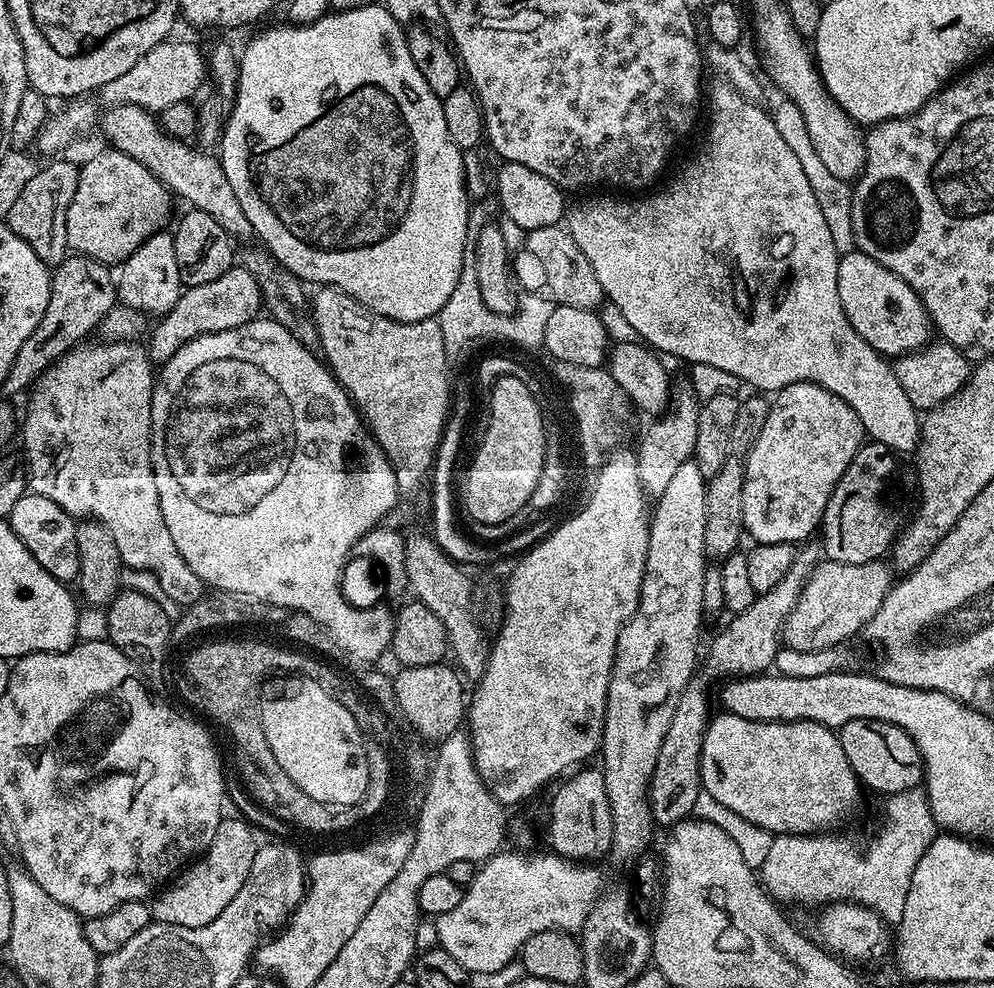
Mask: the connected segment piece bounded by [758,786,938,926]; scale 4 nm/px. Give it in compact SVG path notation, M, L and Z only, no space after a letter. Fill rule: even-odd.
M923 787L902 790L889 795L883 802L884 821L865 848L859 848L848 836L836 836L840 834L773 835L766 862L762 862L758 870L768 895L785 905L860 904L877 912L885 924L899 924L914 866L918 866L922 854L926 854L930 842L938 834L938 826L930 814Z

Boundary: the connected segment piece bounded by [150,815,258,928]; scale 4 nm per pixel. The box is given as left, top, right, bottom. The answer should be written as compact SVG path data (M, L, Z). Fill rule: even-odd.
M230 816L221 819L218 834L214 834L214 842L210 842L204 855L189 863L179 873L178 878L155 893L150 904L155 923L191 928L206 926L206 922L214 922L214 918L218 918L218 914L222 914L222 910L226 910L226 906L234 902L234 894L242 890L250 874L250 865L254 862L258 839L256 840L251 826L246 821Z

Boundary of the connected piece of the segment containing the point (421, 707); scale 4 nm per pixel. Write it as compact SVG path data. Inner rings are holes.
M441 662L434 666L400 668L392 680L399 713L415 735L424 742L425 740L441 742L447 739L450 734L457 732L466 720L465 681L455 667L447 668L446 665L447 663Z

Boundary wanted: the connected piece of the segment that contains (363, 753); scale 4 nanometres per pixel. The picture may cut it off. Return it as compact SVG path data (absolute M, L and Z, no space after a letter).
M279 674L265 679L260 686L260 717L266 742L270 742L274 758L278 758L278 766L282 766L282 770L290 774L294 786L306 790L310 798L323 804L346 808L349 804L359 802L362 794L366 794L370 766L363 734L354 715L335 696L322 690L318 683L302 675Z

